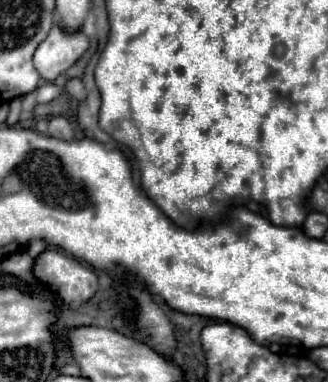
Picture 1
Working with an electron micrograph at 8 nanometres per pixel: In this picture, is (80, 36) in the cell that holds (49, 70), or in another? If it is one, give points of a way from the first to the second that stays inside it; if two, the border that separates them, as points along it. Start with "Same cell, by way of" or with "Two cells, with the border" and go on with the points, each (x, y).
Same cell, by way of (57, 48)

